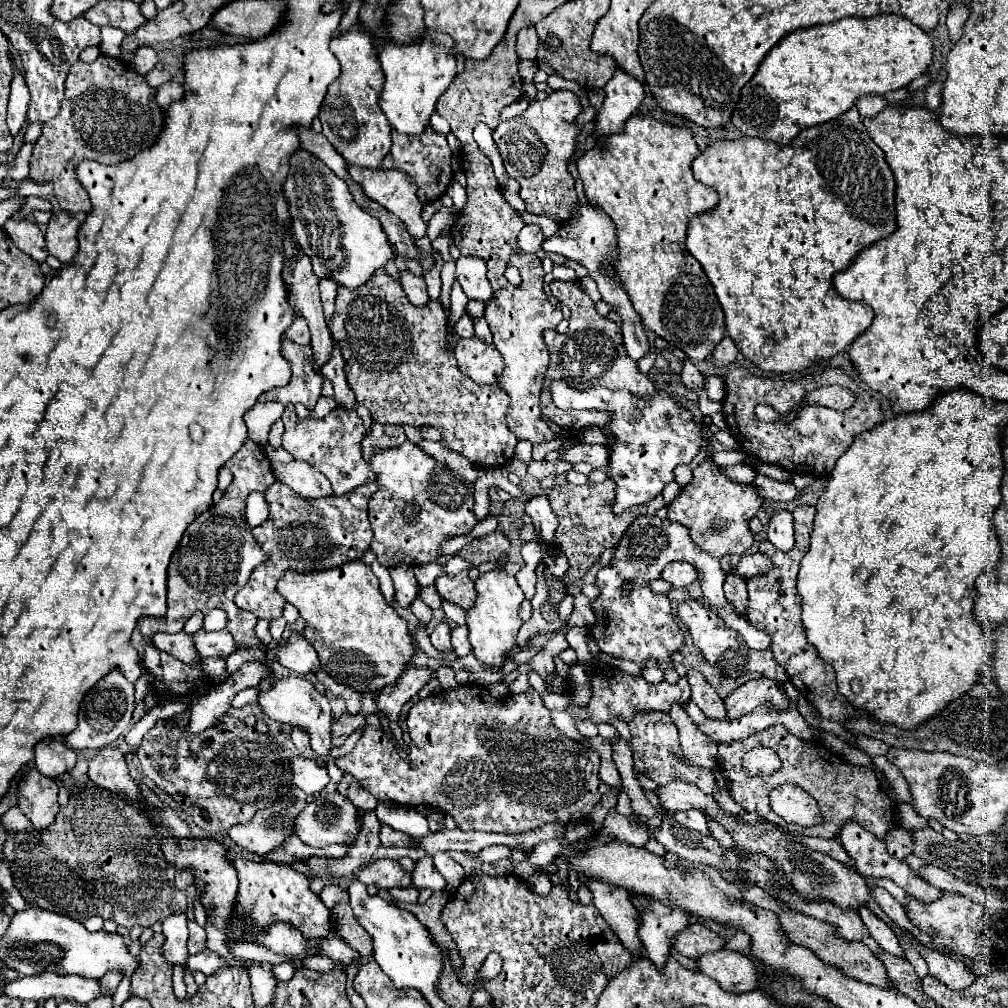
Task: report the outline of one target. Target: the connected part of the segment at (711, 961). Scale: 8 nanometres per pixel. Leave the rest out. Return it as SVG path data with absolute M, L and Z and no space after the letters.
M718 950L704 954L696 960L698 972L714 978L722 990L732 994L752 992L756 988L756 966L754 962L734 950Z

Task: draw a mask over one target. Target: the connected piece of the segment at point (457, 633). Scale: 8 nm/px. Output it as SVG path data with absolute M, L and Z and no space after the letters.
M466 626L452 628L452 648L460 658L472 654L472 644L468 642L468 632L466 630L468 630Z

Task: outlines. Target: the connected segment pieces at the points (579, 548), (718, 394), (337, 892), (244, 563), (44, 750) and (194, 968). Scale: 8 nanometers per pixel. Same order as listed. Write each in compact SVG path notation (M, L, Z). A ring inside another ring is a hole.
M606 478L606 482L602 482L602 484L588 482L584 486L576 486L576 484L558 480L558 484L548 490L548 502L552 506L552 512L558 518L558 528L554 532L552 542L554 542L554 548L568 558L568 564L570 564L564 578L560 578L548 592L550 594L548 604L552 608L556 608L564 600L564 596L576 584L576 580L580 580L594 566L594 562L600 558L600 554L606 548L618 546L624 530L628 528L630 522L634 522L634 518L638 518L640 514L654 514L658 508L666 506L662 500L662 494L658 494L654 500L650 500L642 506L628 508L626 512L622 512L622 516L614 516L614 514L610 514L610 500L614 500L614 484L610 484L610 478ZM572 514L576 514L582 520L582 524L574 524Z
M718 376L704 378L706 380L706 392L712 402L722 402L724 400L724 380Z
M326 886L326 888L322 888L322 892L318 896L320 896L320 900L324 902L324 906L328 910L332 910L338 900L348 902L348 892L346 890L340 890L338 886Z
M246 440L246 444L226 462L226 468L234 474L234 480L224 490L224 496L218 504L214 504L208 512L200 514L186 530L182 544L176 548L170 568L168 568L168 612L162 618L154 620L138 620L138 628L142 636L150 638L158 632L176 634L184 628L186 620L200 610L206 614L206 610L222 608L228 616L228 632L234 636L236 644L248 644L262 648L262 642L258 640L254 626L256 618L250 612L240 610L234 604L234 594L248 582L252 570L268 560L268 556L262 552L254 536L250 534L250 526L244 516L246 496L250 492L266 492L276 478L270 468L270 460L266 458L264 450L254 444L252 440Z
M46 740L36 748L36 760L34 766L42 776L58 778L76 766L76 752L72 748L66 748L62 740Z
M202 950L202 952L189 956L187 962L187 967L192 972L202 972L206 976L210 976L212 972L216 972L222 966L224 966L224 960L210 950Z

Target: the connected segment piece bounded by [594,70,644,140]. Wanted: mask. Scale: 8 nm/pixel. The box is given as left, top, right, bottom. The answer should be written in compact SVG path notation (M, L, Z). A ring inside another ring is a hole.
M616 70L616 76L604 86L604 92L604 104L596 114L596 140L624 130L622 126L644 100L644 84L634 80L632 76L622 74L622 70Z

